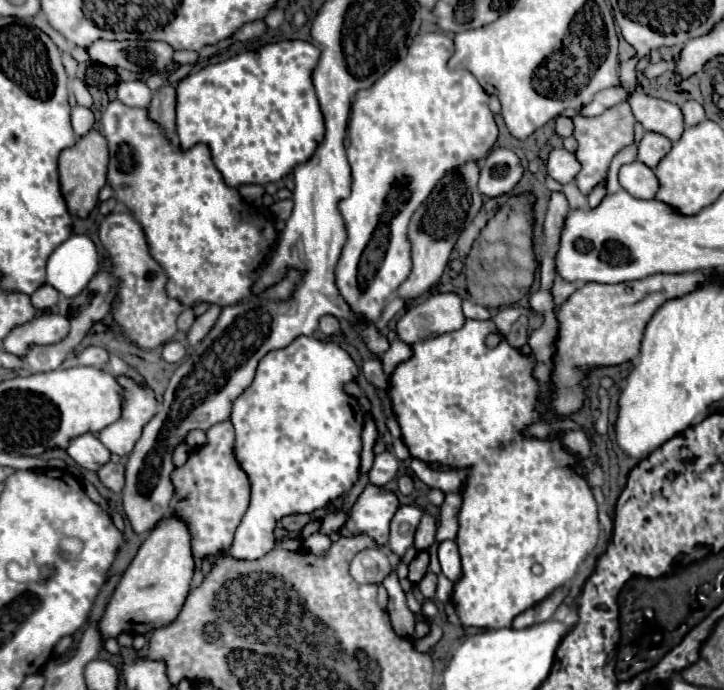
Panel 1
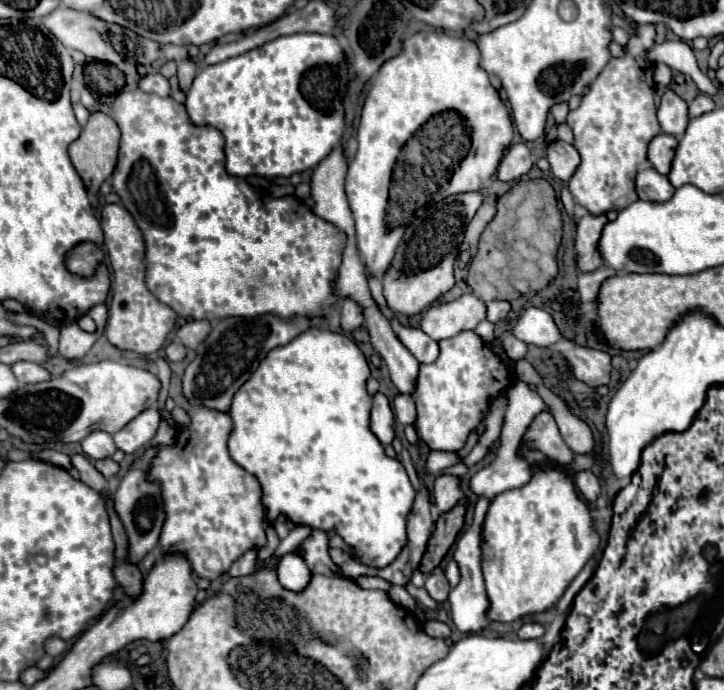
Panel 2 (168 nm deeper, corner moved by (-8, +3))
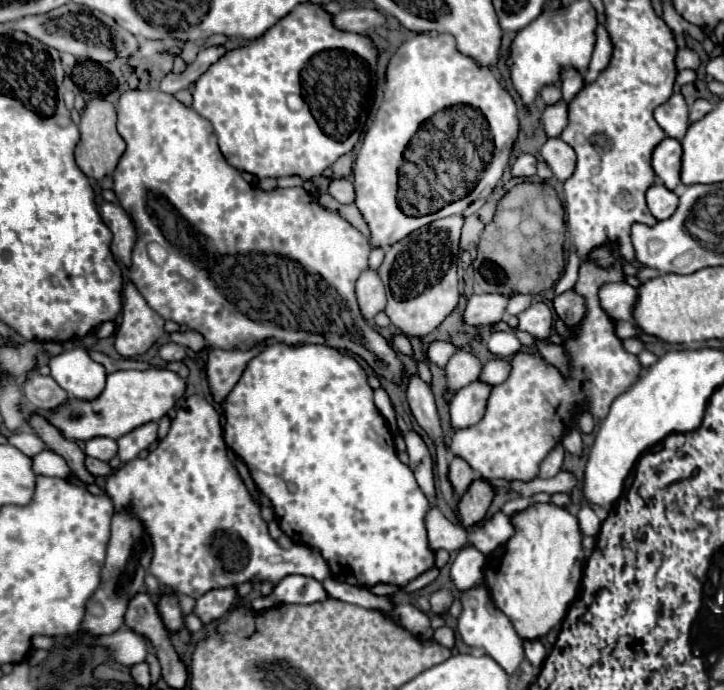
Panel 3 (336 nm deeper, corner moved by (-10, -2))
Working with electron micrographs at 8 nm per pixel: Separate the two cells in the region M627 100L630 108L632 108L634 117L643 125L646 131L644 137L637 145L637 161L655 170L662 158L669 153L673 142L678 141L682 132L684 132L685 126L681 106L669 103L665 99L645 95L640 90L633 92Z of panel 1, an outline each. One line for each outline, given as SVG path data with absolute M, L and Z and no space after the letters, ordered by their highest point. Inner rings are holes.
M640 90L633 92L627 100L646 132L660 133L672 142L680 139L685 128L681 106L645 95Z
M646 132L637 145L637 161L655 170L658 163L672 148L673 142L660 133Z

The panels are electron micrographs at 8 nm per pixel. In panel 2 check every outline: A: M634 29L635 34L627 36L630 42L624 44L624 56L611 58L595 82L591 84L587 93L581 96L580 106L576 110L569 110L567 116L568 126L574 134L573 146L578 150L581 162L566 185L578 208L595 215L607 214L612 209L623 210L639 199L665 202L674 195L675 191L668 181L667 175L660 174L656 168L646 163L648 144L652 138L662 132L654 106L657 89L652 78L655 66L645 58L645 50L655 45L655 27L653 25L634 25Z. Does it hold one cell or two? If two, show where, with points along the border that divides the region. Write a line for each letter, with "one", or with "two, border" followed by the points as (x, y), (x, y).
A: two, border (646, 163), (636, 170), (634, 176), (634, 189), (638, 199)

